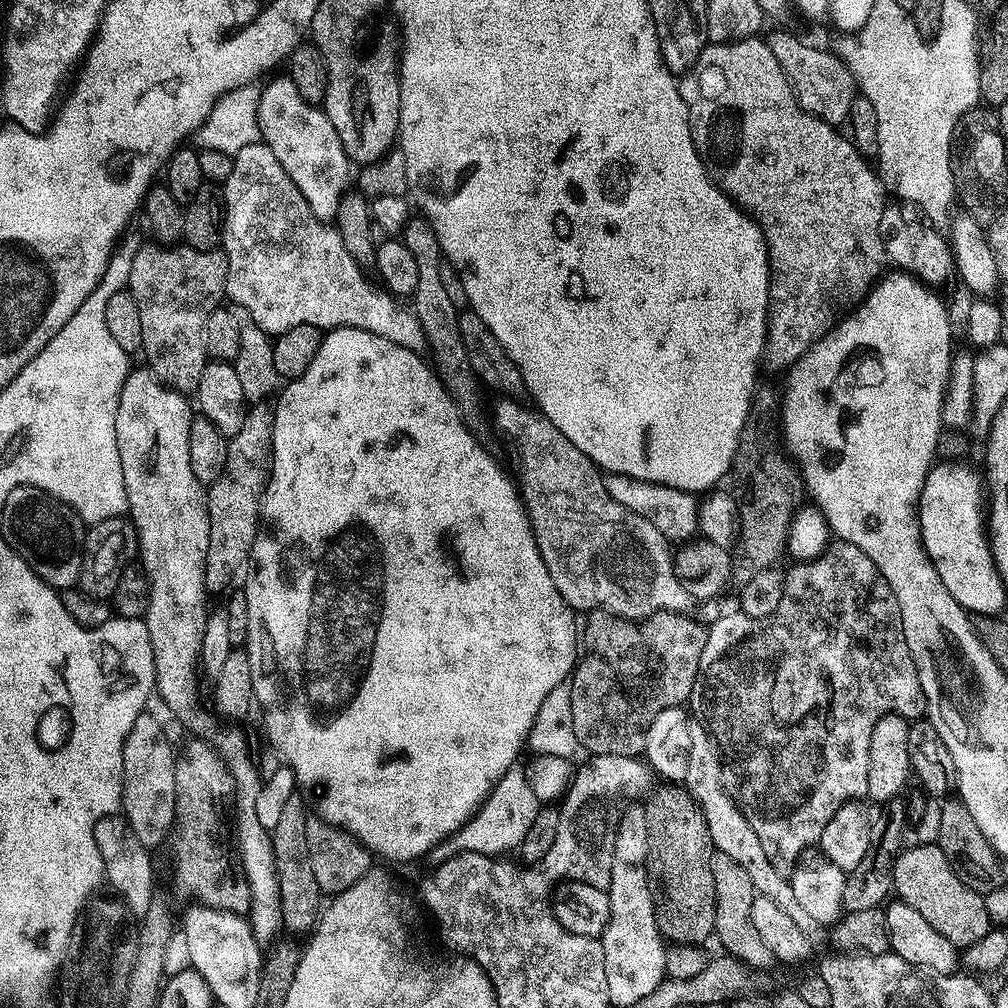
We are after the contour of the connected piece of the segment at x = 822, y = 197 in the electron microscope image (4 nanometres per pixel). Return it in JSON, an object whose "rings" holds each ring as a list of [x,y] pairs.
{"rings":[[[747,38],[734,40],[731,43],[709,43],[694,66],[683,73],[679,81],[680,93],[688,107],[688,117],[692,123],[694,146],[702,158],[709,176],[722,192],[736,201],[764,232],[764,241],[768,243],[768,262],[770,265],[770,283],[768,286],[768,342],[766,345],[766,364],[772,368],[787,370],[804,355],[811,344],[818,342],[835,324],[840,323],[872,288],[878,277],[885,271],[886,257],[884,240],[880,237],[879,220],[886,207],[886,189],[877,173],[870,172],[867,161],[860,151],[852,145],[851,139],[844,136],[833,125],[822,122],[816,116],[811,116],[796,100],[792,93],[792,84],[786,78],[778,58],[774,58],[774,50],[770,50],[767,39]]]}

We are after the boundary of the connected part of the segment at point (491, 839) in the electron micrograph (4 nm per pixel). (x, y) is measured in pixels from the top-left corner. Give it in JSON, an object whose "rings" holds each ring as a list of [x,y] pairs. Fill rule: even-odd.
{"rings":[[[513,766],[505,776],[492,787],[492,793],[484,799],[480,809],[473,814],[452,836],[448,836],[438,846],[434,846],[430,856],[433,861],[449,860],[463,852],[473,852],[483,856],[499,857],[508,851],[519,849],[522,838],[526,838],[534,814],[542,807],[541,801],[528,785],[527,777],[519,767]]]}

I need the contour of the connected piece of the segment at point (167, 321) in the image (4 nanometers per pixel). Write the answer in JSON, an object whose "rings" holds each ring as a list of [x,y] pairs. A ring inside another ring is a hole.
{"rings":[[[159,242],[144,244],[133,251],[132,261],[128,267],[130,278],[127,291],[132,293],[134,302],[138,306],[138,318],[142,318],[142,342],[144,343],[143,355],[148,355],[147,365],[156,377],[176,392],[185,394],[195,393],[198,378],[202,378],[202,370],[210,362],[206,350],[206,318],[225,299],[224,287],[226,286],[226,270],[228,260],[223,251],[213,250],[203,252],[197,248],[187,246],[169,246]]]}

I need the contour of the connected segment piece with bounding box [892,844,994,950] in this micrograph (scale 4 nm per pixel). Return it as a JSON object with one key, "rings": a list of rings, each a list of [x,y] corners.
{"rings":[[[936,844],[911,847],[905,847],[897,855],[892,879],[895,895],[914,906],[914,910],[918,910],[918,914],[922,914],[922,918],[926,918],[926,922],[930,922],[930,926],[934,926],[934,930],[938,930],[938,934],[948,939],[957,950],[969,948],[974,942],[986,938],[994,924],[984,905],[984,896],[970,890],[970,886],[958,878],[946,854]]]}

